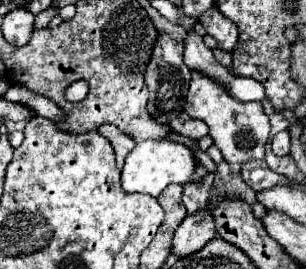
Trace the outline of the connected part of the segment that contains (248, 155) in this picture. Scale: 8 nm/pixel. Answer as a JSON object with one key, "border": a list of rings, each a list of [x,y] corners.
{"border":[[[193,72],[185,112],[191,118],[197,118],[209,126],[209,136],[213,138],[213,144],[221,150],[223,160],[229,164],[233,174],[241,172],[241,166],[253,160],[265,158],[265,144],[269,138],[269,120],[263,112],[261,102],[249,102],[241,104],[233,100],[221,84],[213,84],[213,80],[205,80],[205,76],[197,76]]]}

